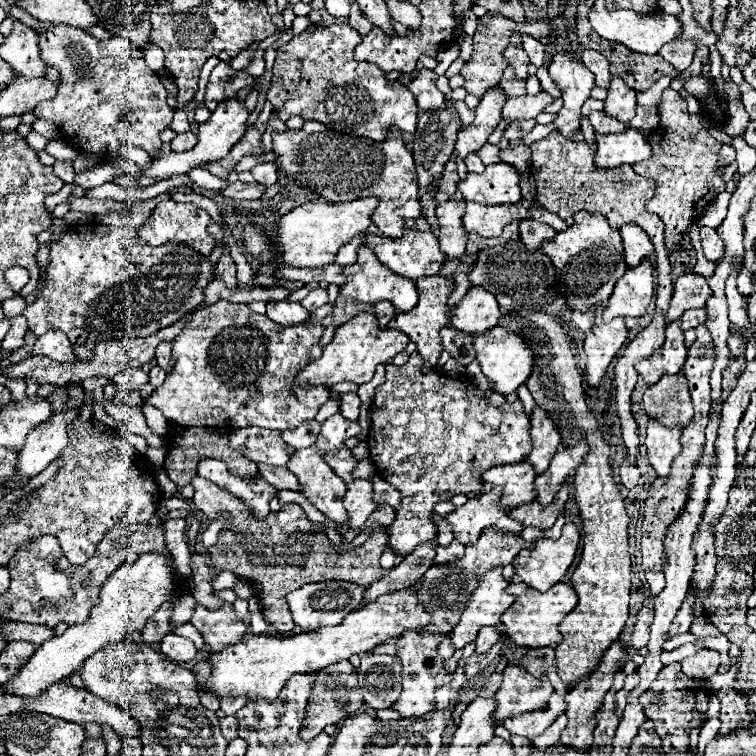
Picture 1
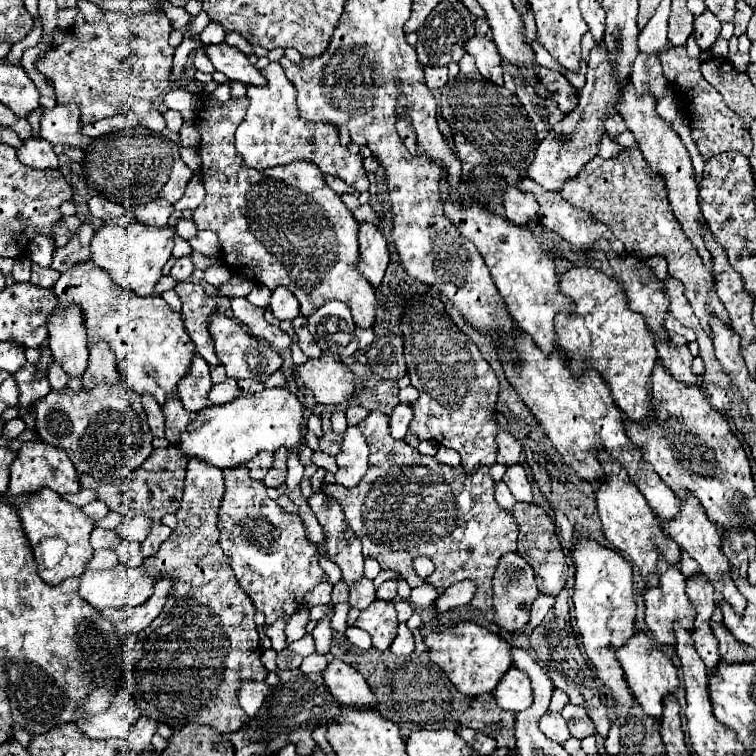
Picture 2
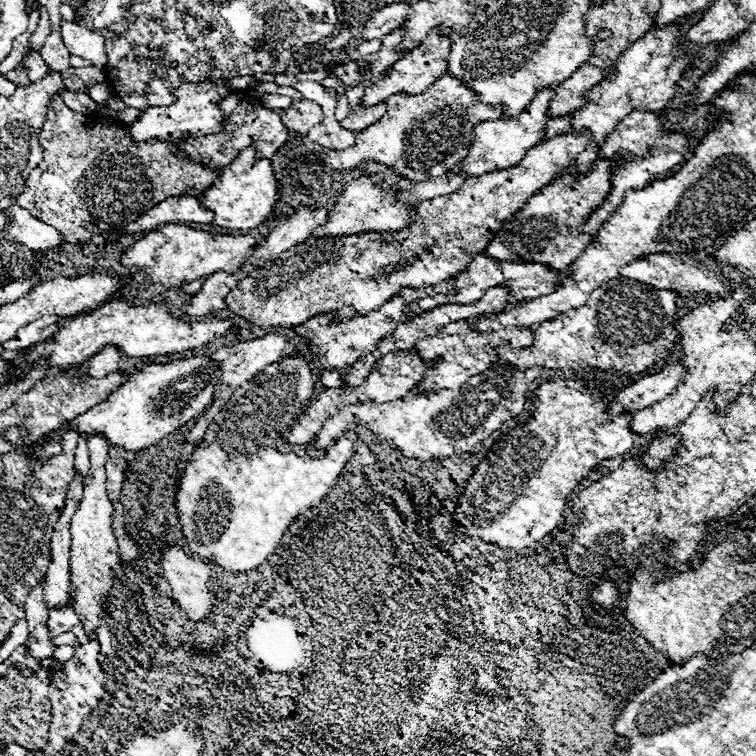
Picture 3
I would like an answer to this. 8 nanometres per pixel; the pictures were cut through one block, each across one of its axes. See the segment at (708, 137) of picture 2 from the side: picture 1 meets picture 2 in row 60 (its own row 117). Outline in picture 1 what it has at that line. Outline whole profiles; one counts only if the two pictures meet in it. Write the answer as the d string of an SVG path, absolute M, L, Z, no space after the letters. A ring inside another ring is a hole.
M668 88L660 100L660 124L648 136L648 140L652 144L652 156L648 160L642 160L640 164L634 164L632 168L636 174L652 178L656 182L656 194L646 204L646 208L648 208L648 212L656 212L662 218L662 222L666 224L666 248L670 252L674 252L674 246L680 242L680 234L688 232L692 222L700 218L700 212L704 212L716 200L716 196L724 192L724 180L718 174L718 168L720 168L720 164L734 162L736 152L728 144L722 144L716 138L712 138L708 128L704 128L702 118L696 114L690 114L686 110L686 100L680 98L678 92L674 92L672 88Z

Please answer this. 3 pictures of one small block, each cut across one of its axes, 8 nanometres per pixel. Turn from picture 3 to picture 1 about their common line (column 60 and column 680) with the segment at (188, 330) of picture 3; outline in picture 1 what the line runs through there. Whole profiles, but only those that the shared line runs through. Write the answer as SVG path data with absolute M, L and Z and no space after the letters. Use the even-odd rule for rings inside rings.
M680 320L668 324L666 342L658 352L654 352L648 360L636 364L636 370L644 378L646 384L656 384L666 374L678 374L686 360L684 332L680 328Z

